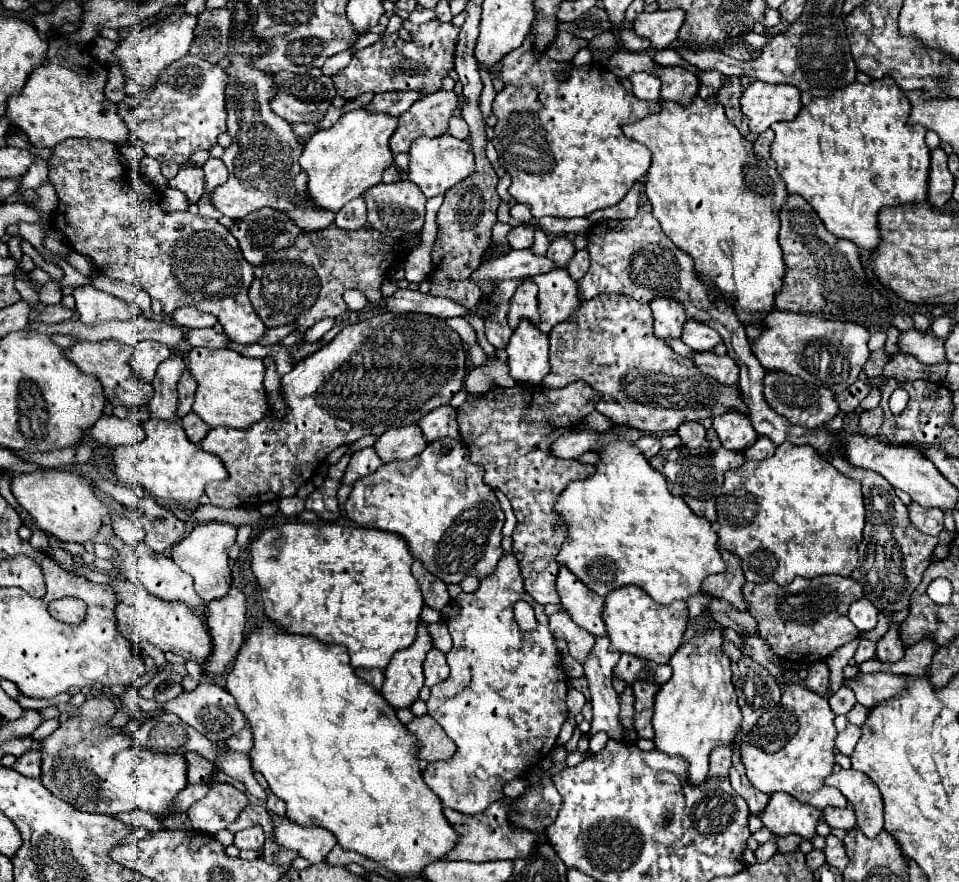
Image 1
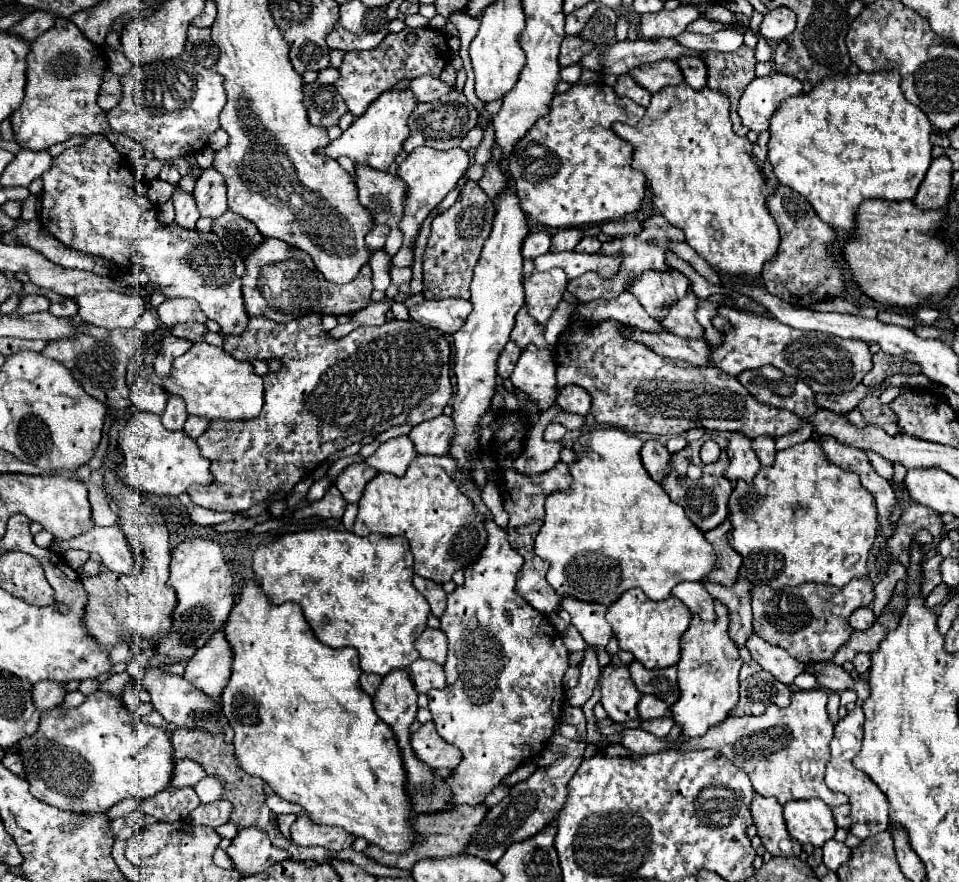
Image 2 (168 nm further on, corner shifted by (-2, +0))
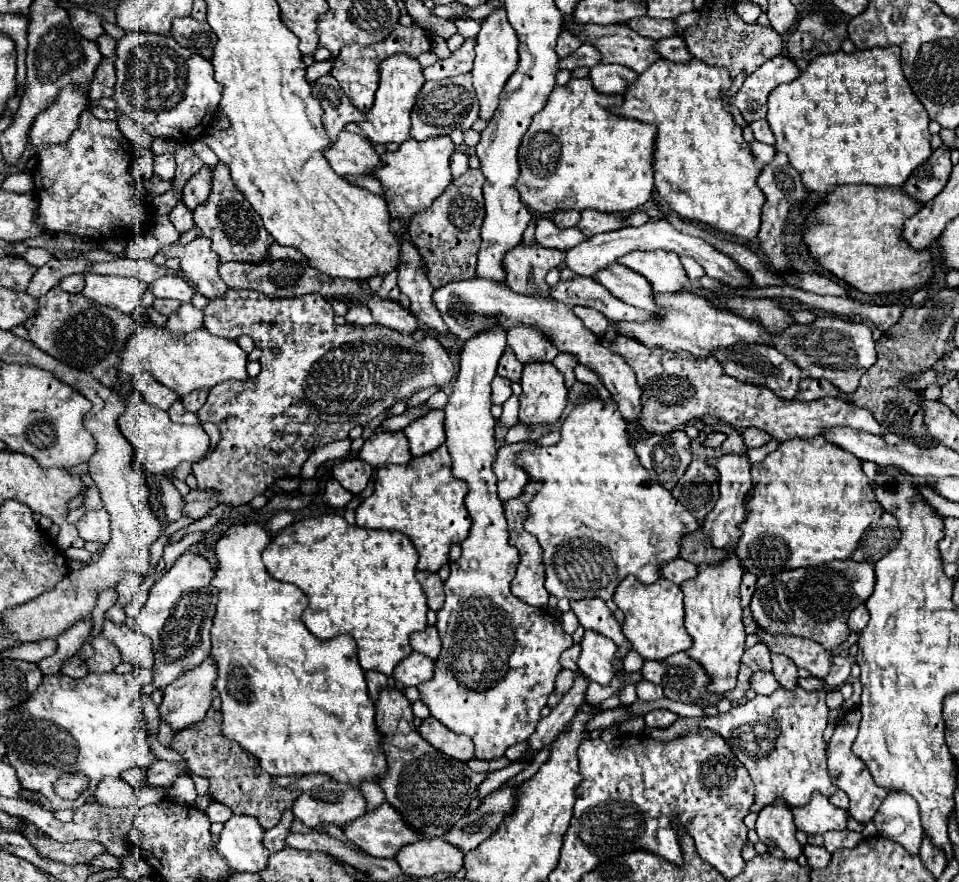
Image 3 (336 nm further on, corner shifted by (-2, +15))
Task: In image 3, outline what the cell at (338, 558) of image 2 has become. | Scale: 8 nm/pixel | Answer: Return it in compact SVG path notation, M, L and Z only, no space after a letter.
M337 514L305 518L283 528L271 540L271 544L263 550L263 562L275 580L295 584L307 594L309 606L303 612L303 622L311 634L321 640L329 640L337 634L349 634L355 638L357 658L363 670L377 670L391 676L397 662L413 652L409 642L411 632L427 626L427 596L423 586L415 580L417 552L409 536L401 532L363 530L347 524L347 520Z

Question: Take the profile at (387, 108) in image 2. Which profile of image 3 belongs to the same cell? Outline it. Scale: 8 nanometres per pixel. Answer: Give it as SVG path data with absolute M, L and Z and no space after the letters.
M395 54L381 62L381 80L379 80L379 90L375 94L375 102L373 102L371 110L365 114L367 116L365 122L357 124L363 132L363 136L371 144L389 144L389 142L403 144L409 138L409 126L411 126L409 114L415 104L417 92L421 90L421 86L425 82L421 70L423 68L417 64L417 60L409 58L405 54Z

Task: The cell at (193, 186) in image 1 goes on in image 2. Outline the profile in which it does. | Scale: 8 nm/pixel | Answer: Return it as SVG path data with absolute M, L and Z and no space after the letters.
M177 189L173 193L173 203L175 203L175 223L179 223L179 227L195 229L199 211L195 207L195 201L191 199L191 193L183 193Z

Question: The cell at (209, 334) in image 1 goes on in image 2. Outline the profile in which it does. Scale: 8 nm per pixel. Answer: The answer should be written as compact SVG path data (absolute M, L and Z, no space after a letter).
M177 323L175 327L171 327L171 335L181 337L181 339L189 339L189 341L201 341L201 335L207 333L203 323Z

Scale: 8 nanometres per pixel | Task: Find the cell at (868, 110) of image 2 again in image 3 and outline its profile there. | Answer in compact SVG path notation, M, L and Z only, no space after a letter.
M897 46L857 50L853 54L839 50L835 54L817 56L797 80L779 84L771 92L767 108L767 122L775 134L775 150L789 156L803 184L819 196L825 196L829 186L853 182L903 186L911 172L931 156L931 134L927 130L929 116L903 76Z

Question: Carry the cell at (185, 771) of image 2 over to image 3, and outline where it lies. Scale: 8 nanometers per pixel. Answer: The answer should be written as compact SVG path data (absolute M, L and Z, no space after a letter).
M155 760L151 768L147 768L147 784L151 786L171 786L181 772L187 772L187 762L167 762L167 760Z

